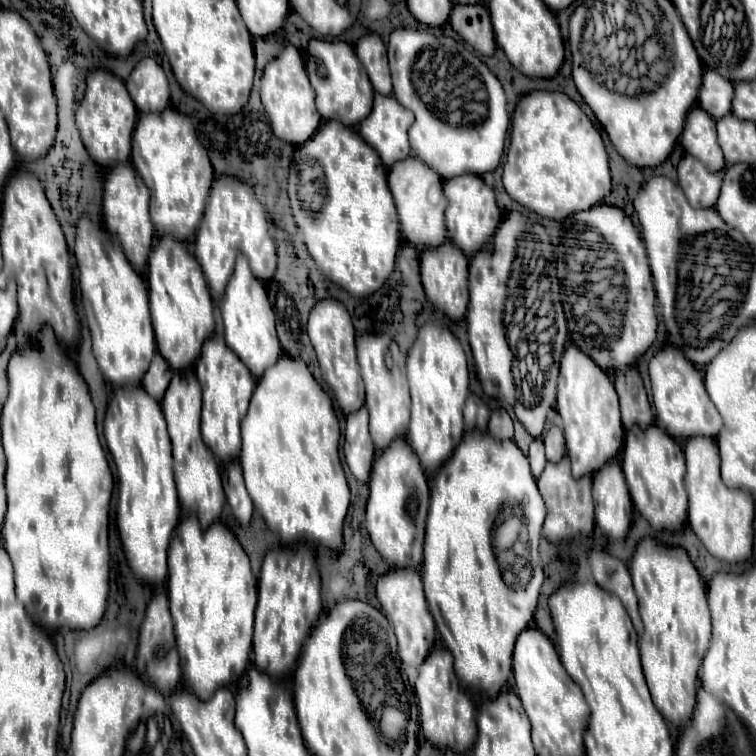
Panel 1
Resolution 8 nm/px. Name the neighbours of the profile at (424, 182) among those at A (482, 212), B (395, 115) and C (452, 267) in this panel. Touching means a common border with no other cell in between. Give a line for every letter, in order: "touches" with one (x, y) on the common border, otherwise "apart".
A: touches (444, 210)
B: touches (398, 161)
C: touches (434, 248)

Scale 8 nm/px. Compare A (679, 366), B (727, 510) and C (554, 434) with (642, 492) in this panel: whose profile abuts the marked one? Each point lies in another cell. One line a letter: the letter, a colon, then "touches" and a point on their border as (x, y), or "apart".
A: touches (668, 434)
B: touches (685, 484)
C: apart

